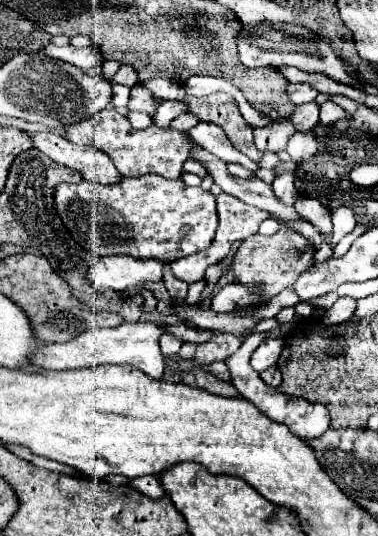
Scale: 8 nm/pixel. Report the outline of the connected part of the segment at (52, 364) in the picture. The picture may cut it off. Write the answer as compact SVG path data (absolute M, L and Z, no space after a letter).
M136 321L136 323L122 323L116 329L84 331L68 343L44 345L36 353L36 365L52 371L66 371L66 369L88 369L108 363L126 363L154 379L160 379L164 375L164 357L160 350L159 339L164 333L164 327L166 323Z

